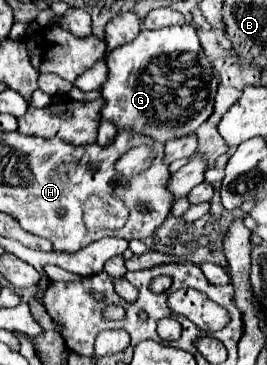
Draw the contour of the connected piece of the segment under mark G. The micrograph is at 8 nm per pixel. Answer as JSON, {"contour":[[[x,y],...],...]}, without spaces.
{"contour":[[[192,24],[140,30],[132,42],[112,50],[106,56],[106,64],[110,72],[100,88],[106,100],[102,118],[114,122],[118,128],[134,128],[158,142],[166,142],[196,132],[212,114],[218,82]]]}

